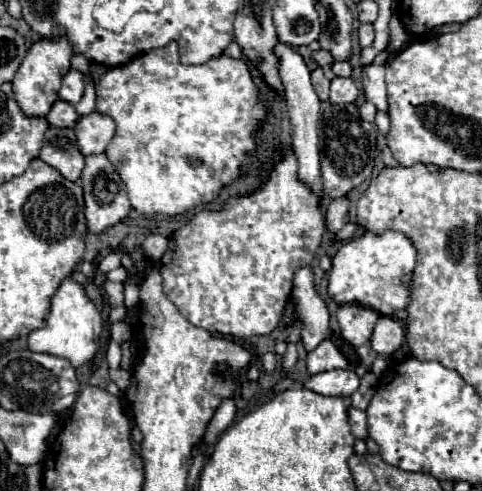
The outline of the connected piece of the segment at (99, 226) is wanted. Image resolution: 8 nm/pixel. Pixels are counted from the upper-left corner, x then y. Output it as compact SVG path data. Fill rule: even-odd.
M105 154L87 156L85 168L81 174L83 184L83 198L85 198L85 218L87 218L87 232L91 234L103 234L117 222L125 220L131 212L129 198L125 192L125 184L121 182L119 174L113 170L113 164L107 160Z

